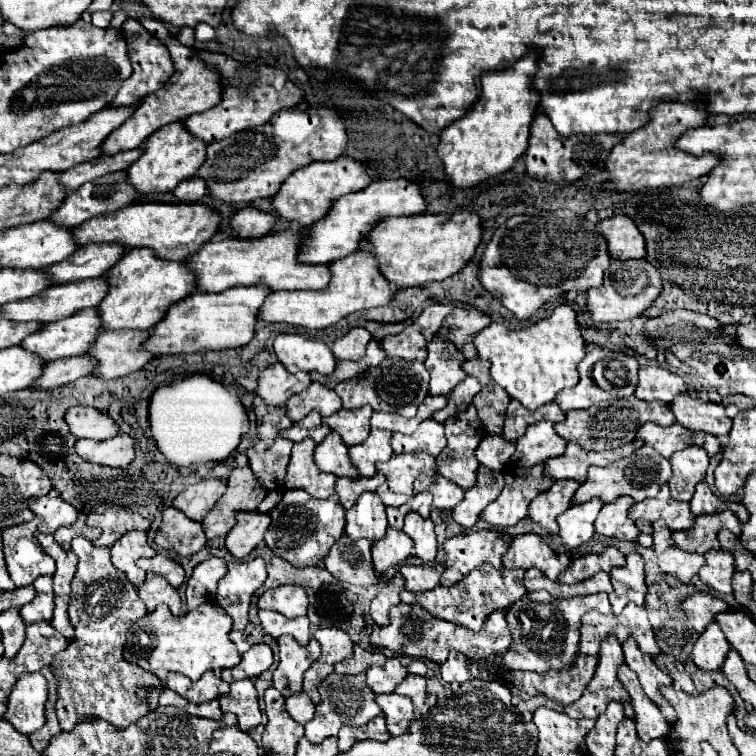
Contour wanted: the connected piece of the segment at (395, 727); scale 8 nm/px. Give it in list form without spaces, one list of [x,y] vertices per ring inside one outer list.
[[[380,694],[380,696],[376,696],[376,702],[382,708],[382,712],[386,714],[390,736],[404,734],[410,726],[410,720],[414,718],[410,698],[398,696],[398,694]]]

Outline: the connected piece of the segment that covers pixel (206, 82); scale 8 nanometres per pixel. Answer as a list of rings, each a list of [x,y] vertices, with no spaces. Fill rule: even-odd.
[[[142,18],[140,20],[142,26],[152,32],[158,40],[162,40],[166,44],[166,48],[170,50],[172,54],[172,60],[174,64],[182,64],[180,70],[176,70],[172,74],[172,78],[156,92],[148,94],[142,98],[140,106],[132,112],[132,116],[122,124],[118,126],[100,146],[100,152],[102,154],[118,154],[118,152],[124,152],[124,150],[132,150],[132,148],[138,148],[154,130],[166,126],[166,124],[172,124],[172,122],[182,122],[186,120],[190,114],[196,114],[196,112],[204,112],[208,108],[212,108],[216,102],[220,102],[220,84],[218,84],[218,74],[214,70],[208,70],[200,60],[198,56],[194,54],[192,48],[188,46],[182,46],[174,36],[170,36],[170,32],[166,30],[166,26],[160,22],[160,20],[154,20],[154,18]]]

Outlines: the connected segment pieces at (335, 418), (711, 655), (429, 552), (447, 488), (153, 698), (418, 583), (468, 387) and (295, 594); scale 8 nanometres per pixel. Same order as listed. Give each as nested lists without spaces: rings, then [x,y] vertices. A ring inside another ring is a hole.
[[[364,406],[360,410],[338,410],[336,414],[324,418],[326,426],[330,426],[332,432],[336,432],[346,446],[360,444],[370,434],[370,414],[372,408]]]
[[[710,624],[704,630],[704,634],[700,634],[700,638],[696,640],[692,660],[700,670],[714,672],[714,670],[720,670],[728,652],[730,652],[730,644],[726,642],[720,626]]]
[[[408,514],[404,528],[402,528],[412,540],[416,556],[424,562],[432,562],[438,552],[438,542],[434,534],[434,522],[430,518],[422,518],[418,514]]]
[[[422,474],[422,478],[418,478],[418,482],[414,482],[416,494],[424,492],[424,490],[434,496],[432,506],[440,508],[440,510],[452,510],[464,498],[464,490],[460,486],[454,486],[452,482],[448,482],[446,478],[438,476],[438,474],[434,474],[434,476]]]
[[[158,684],[158,686],[150,686],[150,688],[138,688],[136,694],[138,694],[138,698],[142,698],[148,704],[148,710],[152,712],[158,708],[158,698],[164,690],[166,690],[166,686]]]
[[[408,566],[400,568],[400,574],[406,578],[408,592],[426,592],[440,584],[440,572],[432,566]]]
[[[468,376],[466,380],[462,380],[462,382],[450,392],[448,404],[446,404],[442,410],[434,412],[432,418],[434,418],[436,422],[444,422],[450,414],[464,410],[478,392],[480,392],[480,382],[478,382],[476,378],[472,378],[472,376]]]
[[[278,586],[272,590],[266,590],[258,598],[258,608],[274,610],[284,614],[286,618],[298,618],[306,614],[308,608],[308,596],[302,586]]]

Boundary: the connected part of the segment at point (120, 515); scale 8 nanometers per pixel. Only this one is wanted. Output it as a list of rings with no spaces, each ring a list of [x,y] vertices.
[[[120,506],[108,508],[100,514],[98,512],[86,514],[86,524],[96,526],[96,528],[102,530],[102,536],[98,540],[94,540],[94,546],[98,546],[98,548],[102,548],[102,546],[110,548],[122,534],[126,534],[134,528],[142,530],[142,532],[150,530],[150,520],[148,518],[144,518],[138,512],[120,508]]]

